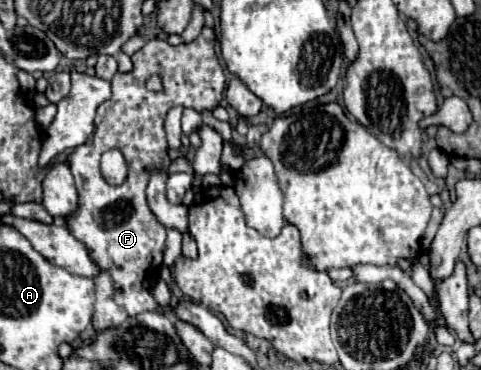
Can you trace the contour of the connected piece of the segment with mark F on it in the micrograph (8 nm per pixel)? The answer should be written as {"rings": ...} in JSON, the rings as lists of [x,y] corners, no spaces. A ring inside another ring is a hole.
{"rings":[[[205,27],[189,45],[171,47],[167,41],[151,39],[131,55],[131,61],[131,73],[115,73],[113,95],[97,109],[95,133],[67,157],[79,193],[79,209],[69,213],[65,223],[69,233],[91,249],[91,257],[95,257],[95,265],[101,269],[99,277],[93,277],[97,293],[93,329],[97,333],[121,325],[127,317],[157,309],[151,289],[163,263],[165,227],[155,221],[147,205],[145,187],[151,173],[167,169],[171,163],[163,119],[175,105],[193,107],[195,111],[215,109],[225,89],[225,75],[215,55],[215,31],[211,27]],[[155,73],[163,77],[163,91],[149,93],[145,79]],[[111,149],[119,149],[127,157],[129,173],[121,185],[109,185],[99,171],[101,155]]]}

